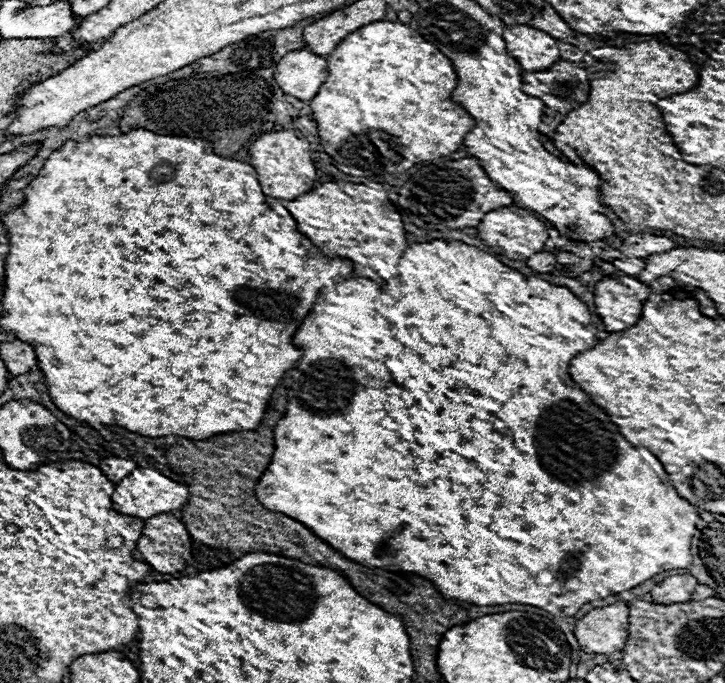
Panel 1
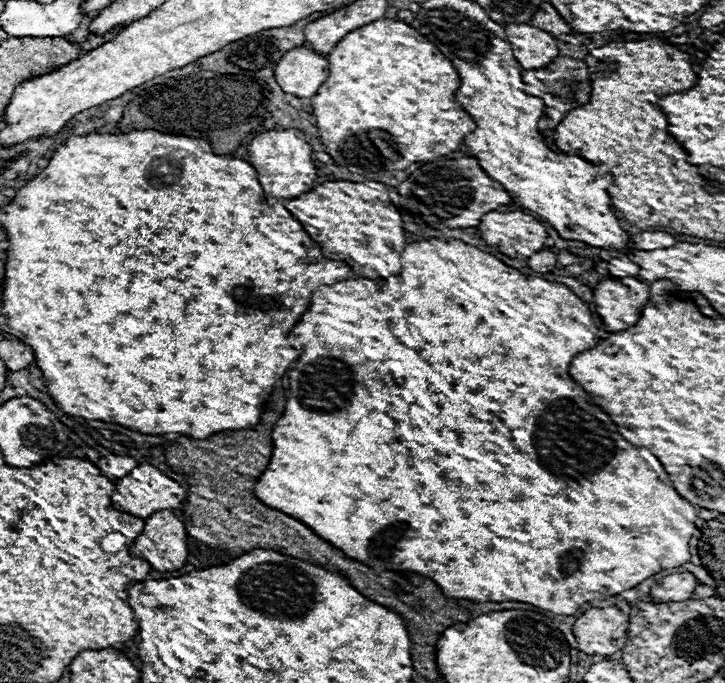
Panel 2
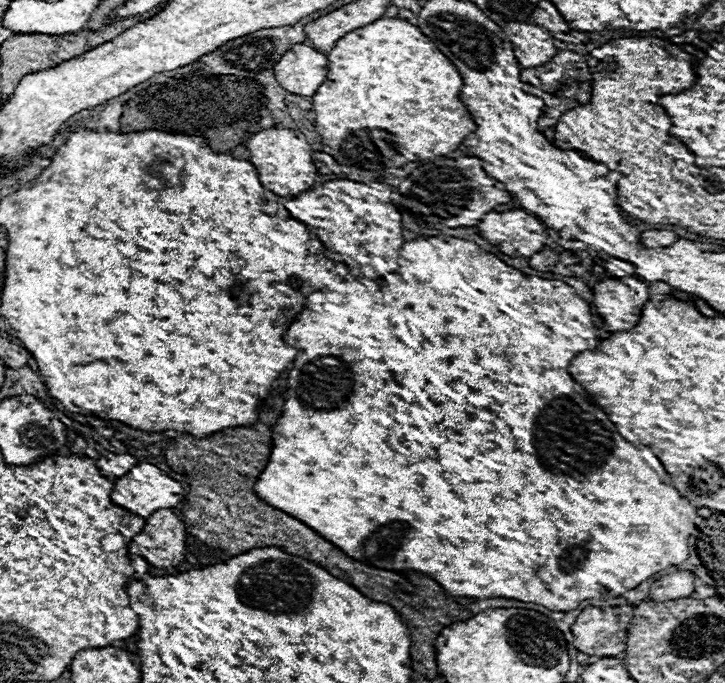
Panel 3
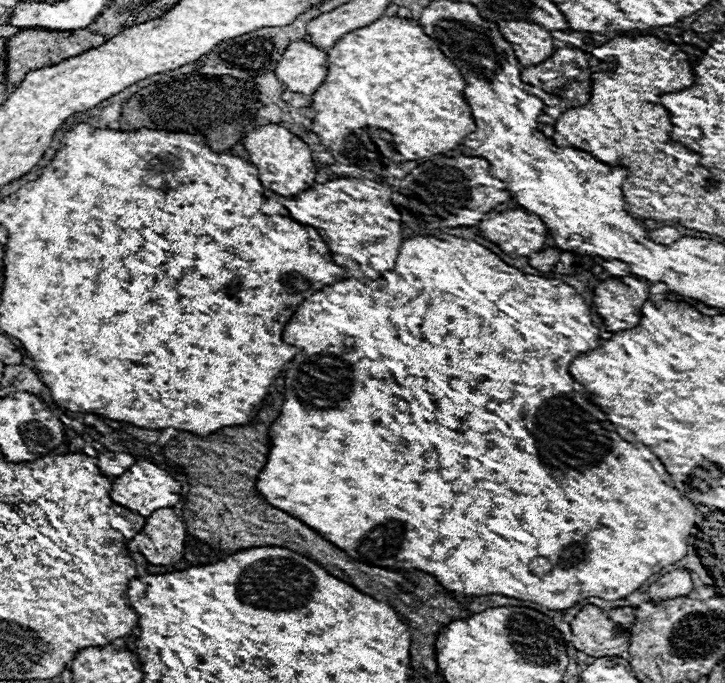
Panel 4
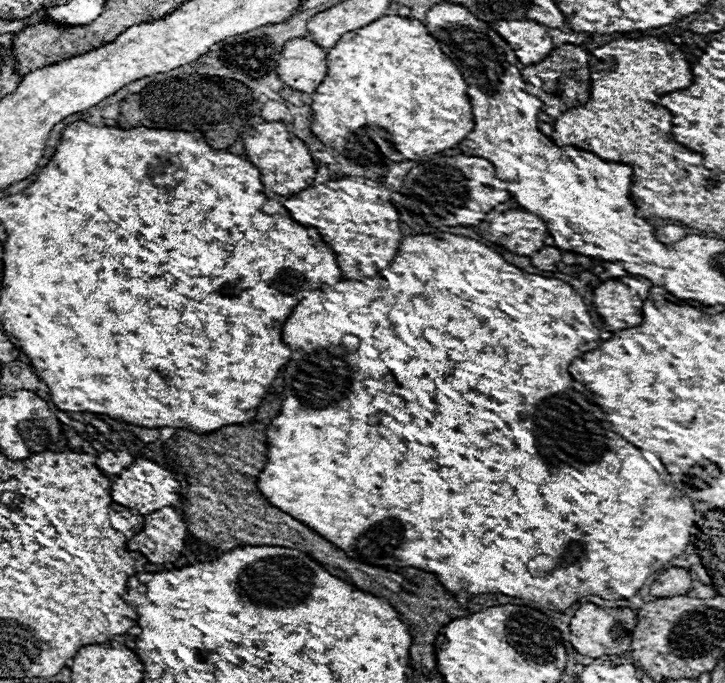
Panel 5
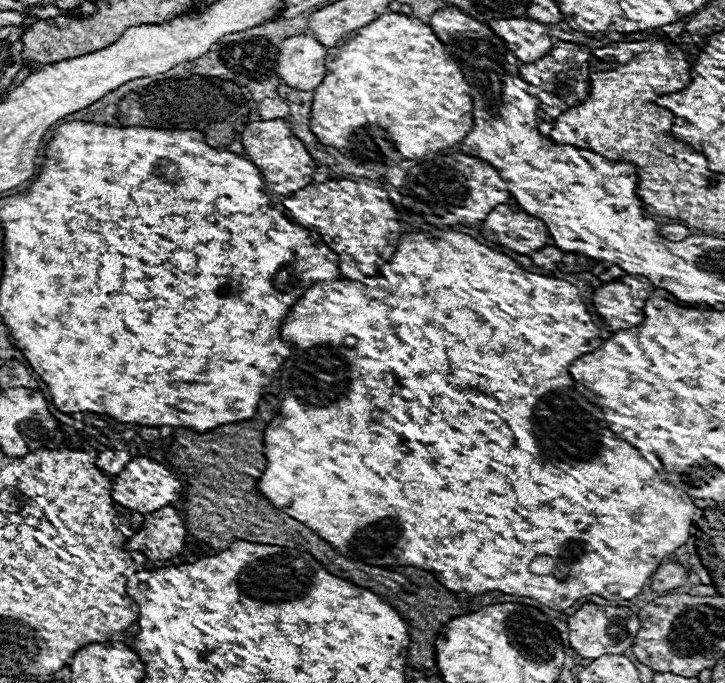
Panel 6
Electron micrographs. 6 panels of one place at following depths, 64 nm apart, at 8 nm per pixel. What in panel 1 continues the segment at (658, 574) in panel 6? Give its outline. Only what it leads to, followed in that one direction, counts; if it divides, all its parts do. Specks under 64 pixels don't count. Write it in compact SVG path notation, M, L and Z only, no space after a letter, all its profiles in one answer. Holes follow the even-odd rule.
M690 574L670 576L652 588L652 592L650 592L652 602L654 604L666 604L666 606L676 604L676 602L688 602L696 586L698 586L698 582Z

